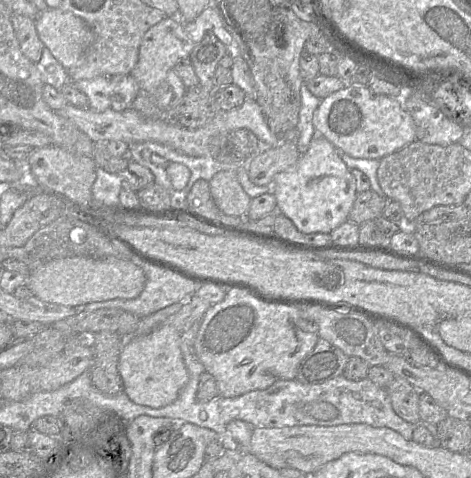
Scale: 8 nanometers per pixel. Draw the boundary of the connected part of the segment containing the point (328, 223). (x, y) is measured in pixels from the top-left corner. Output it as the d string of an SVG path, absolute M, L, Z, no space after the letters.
M316 133L308 150L301 155L293 169L275 175L271 192L276 198L277 213L285 216L302 233L330 233L349 220L357 195L355 178L339 155L338 149L326 138Z

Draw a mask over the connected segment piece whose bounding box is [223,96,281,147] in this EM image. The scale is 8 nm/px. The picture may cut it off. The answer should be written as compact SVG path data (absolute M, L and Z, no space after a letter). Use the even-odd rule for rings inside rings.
M246 96L241 106L223 113L230 132L235 129L248 129L257 136L263 147L277 146L281 142L280 136L269 129L255 99Z

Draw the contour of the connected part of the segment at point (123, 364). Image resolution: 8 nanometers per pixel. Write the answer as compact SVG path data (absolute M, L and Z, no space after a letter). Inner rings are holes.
M192 294L185 302L177 303L182 303L181 309L171 315L164 325L148 335L126 340L121 348L118 371L123 381L123 391L136 404L152 408L165 407L177 399L182 389L188 383L188 370L181 352L181 334L190 328L195 321L201 320L212 304L195 294Z

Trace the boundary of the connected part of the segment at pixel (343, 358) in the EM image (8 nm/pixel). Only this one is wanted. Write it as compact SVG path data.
M319 338L314 349L301 361L296 380L303 384L320 384L341 376L349 357L328 341Z

